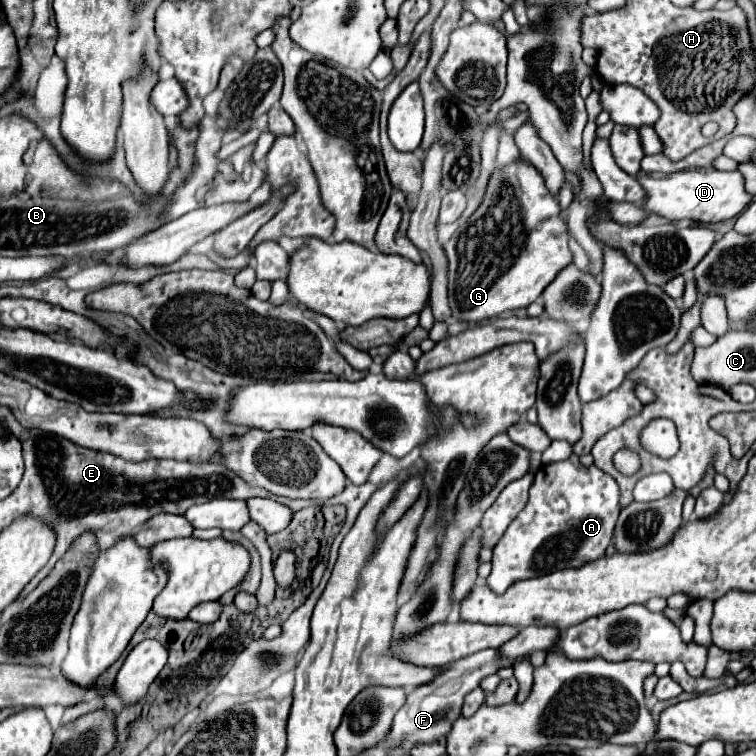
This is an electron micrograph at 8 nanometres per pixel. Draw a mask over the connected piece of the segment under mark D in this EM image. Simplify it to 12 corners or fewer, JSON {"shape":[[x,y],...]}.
{"shape":[[740,171],[638,173],[644,209],[720,223],[754,199]]}

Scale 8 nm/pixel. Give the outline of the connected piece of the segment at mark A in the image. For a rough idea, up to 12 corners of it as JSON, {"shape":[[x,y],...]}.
{"shape":[[578,455],[542,465],[486,583],[604,555],[620,487]]}

